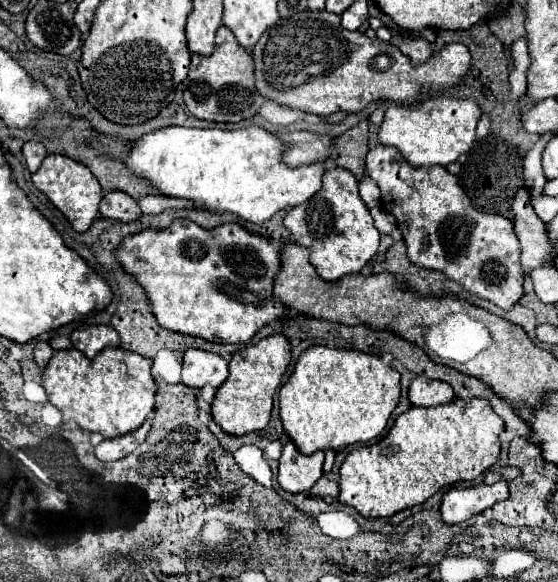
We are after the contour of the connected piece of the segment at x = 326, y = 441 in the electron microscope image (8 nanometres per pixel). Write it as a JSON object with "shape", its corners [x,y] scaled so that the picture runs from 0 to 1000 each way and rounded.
{"shape":[[[563,593],[538,610],[527,641],[509,658],[498,679],[509,741],[545,782],[559,782],[570,771],[606,771],[616,765],[656,761],[663,754],[674,754],[688,741],[699,710],[710,703],[713,689],[717,641],[706,631],[692,627],[681,610],[652,607],[642,600],[595,600],[584,593]]]}

